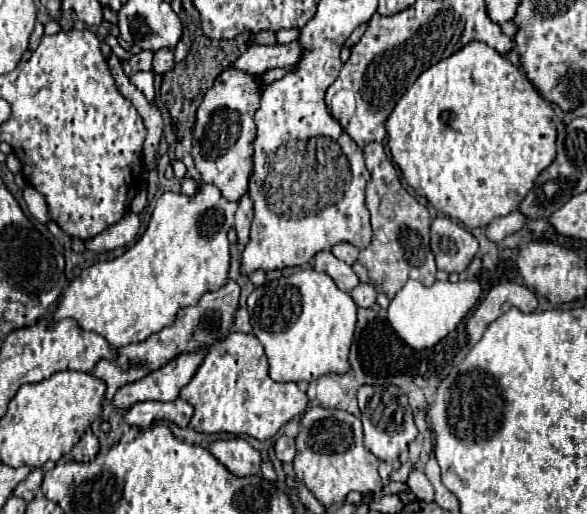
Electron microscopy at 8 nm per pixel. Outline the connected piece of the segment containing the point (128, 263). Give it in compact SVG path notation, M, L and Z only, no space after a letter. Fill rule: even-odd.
M203 183L195 197L183 193L167 191L163 193L153 209L147 231L129 247L121 257L113 261L99 261L83 269L77 279L69 283L57 309L51 313L53 323L73 317L83 331L95 331L107 339L107 343L117 349L127 343L139 343L151 333L173 325L179 307L195 305L207 291L217 291L227 281L229 273L229 239L227 231L233 227L237 203L221 197L219 189Z

